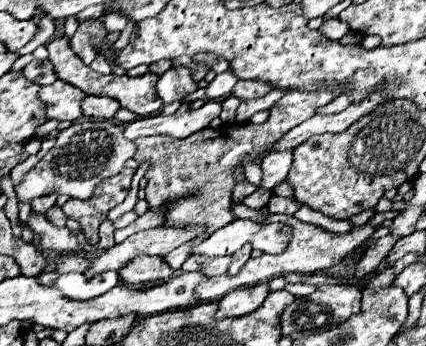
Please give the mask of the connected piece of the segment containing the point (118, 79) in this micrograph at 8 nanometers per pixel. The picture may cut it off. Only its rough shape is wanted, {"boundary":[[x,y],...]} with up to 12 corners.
{"boundary":[[66,36],[48,46],[60,80],[146,118],[162,108],[158,74],[98,74]]}

